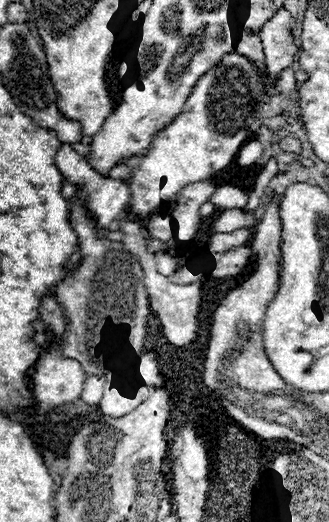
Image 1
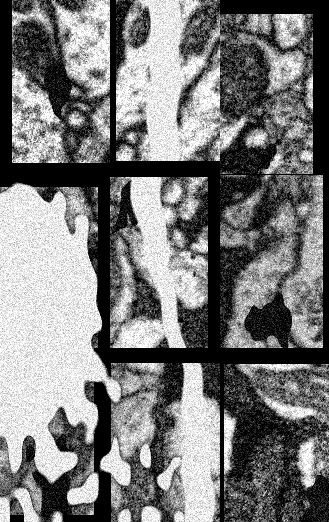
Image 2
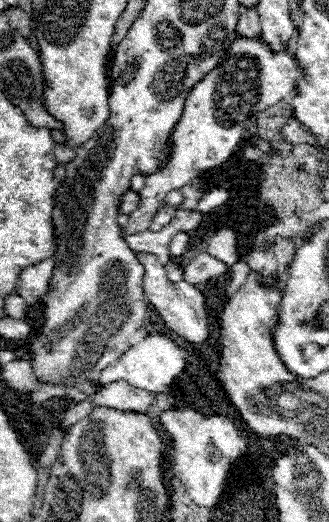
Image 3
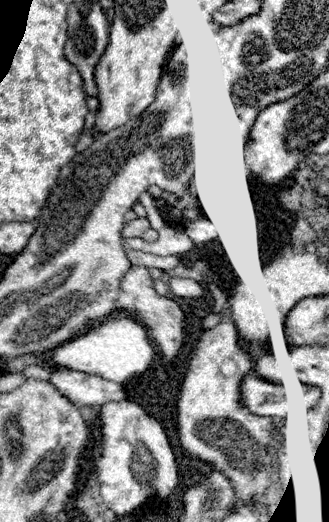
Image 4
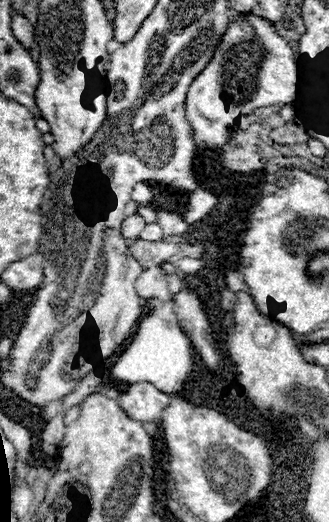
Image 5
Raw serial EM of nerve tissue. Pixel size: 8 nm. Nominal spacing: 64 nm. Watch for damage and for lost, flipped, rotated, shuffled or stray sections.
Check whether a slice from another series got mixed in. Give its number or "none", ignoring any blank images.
none

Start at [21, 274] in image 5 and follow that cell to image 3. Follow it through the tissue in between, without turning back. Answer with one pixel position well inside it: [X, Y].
[33, 286]

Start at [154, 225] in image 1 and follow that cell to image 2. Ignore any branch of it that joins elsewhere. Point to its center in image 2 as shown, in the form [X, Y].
[173, 194]

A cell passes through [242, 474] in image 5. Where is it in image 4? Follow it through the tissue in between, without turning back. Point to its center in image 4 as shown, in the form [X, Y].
[138, 462]

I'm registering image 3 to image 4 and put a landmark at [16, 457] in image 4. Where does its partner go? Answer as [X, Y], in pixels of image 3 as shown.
[100, 482]

